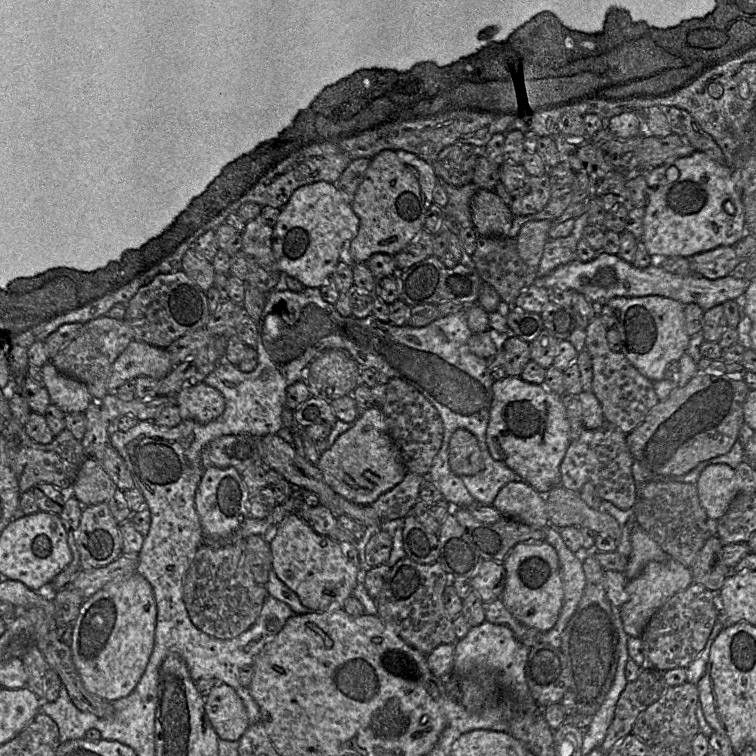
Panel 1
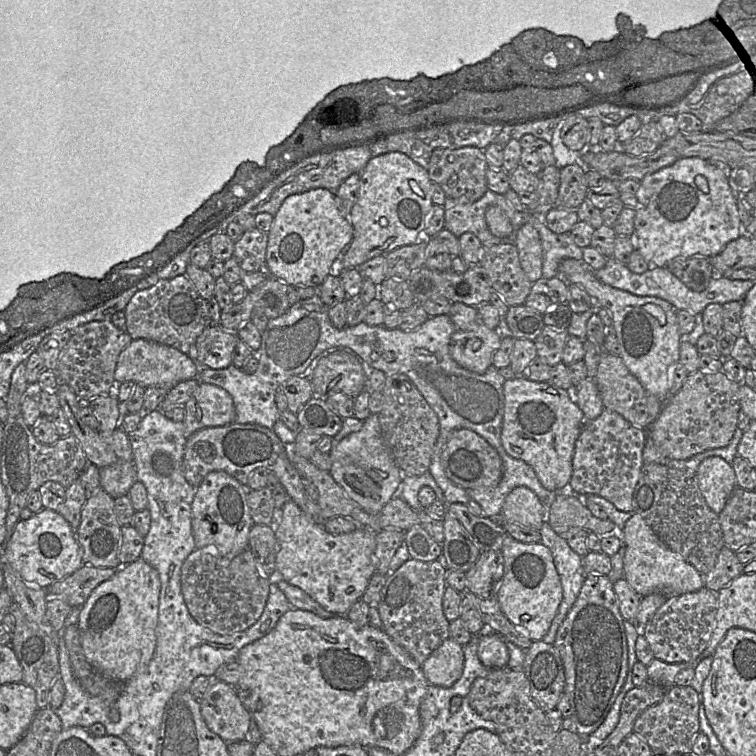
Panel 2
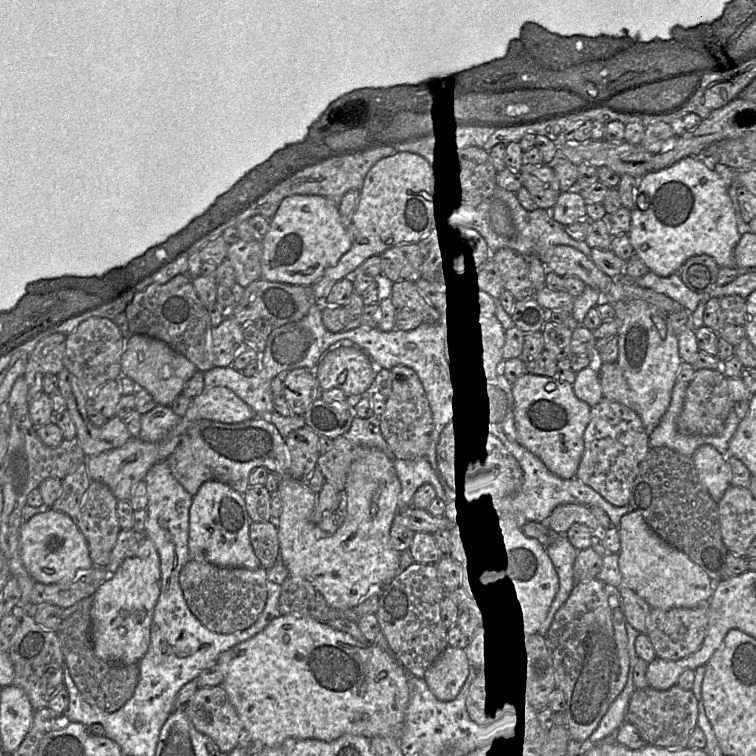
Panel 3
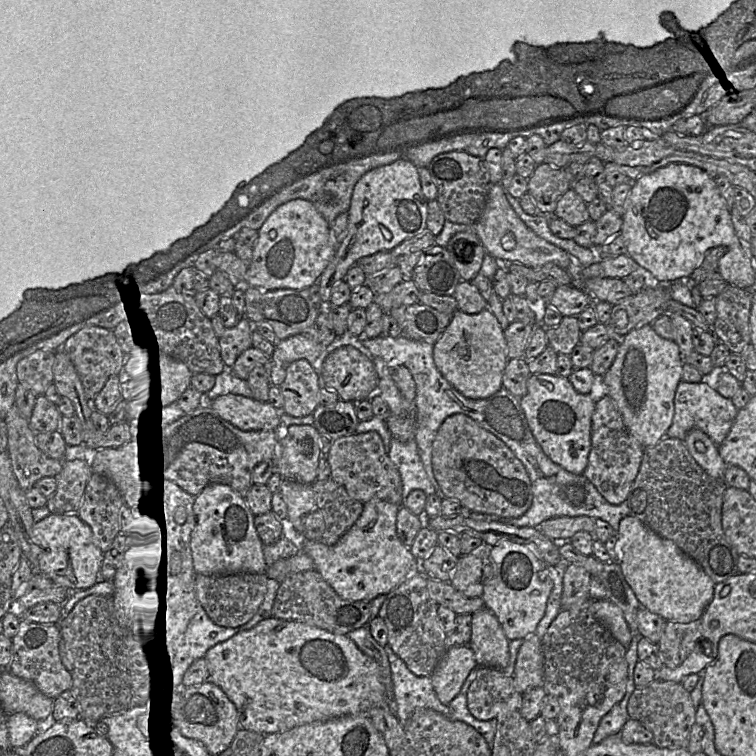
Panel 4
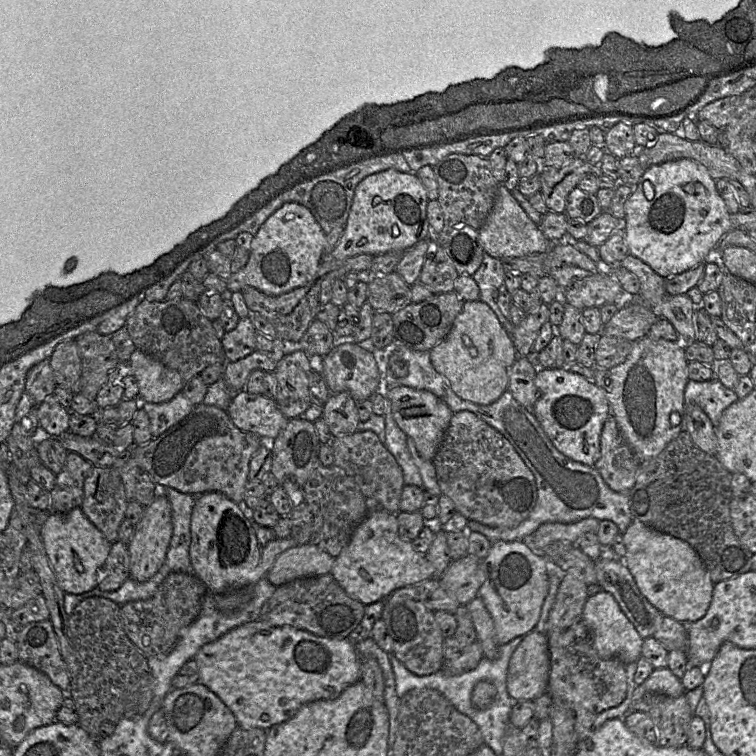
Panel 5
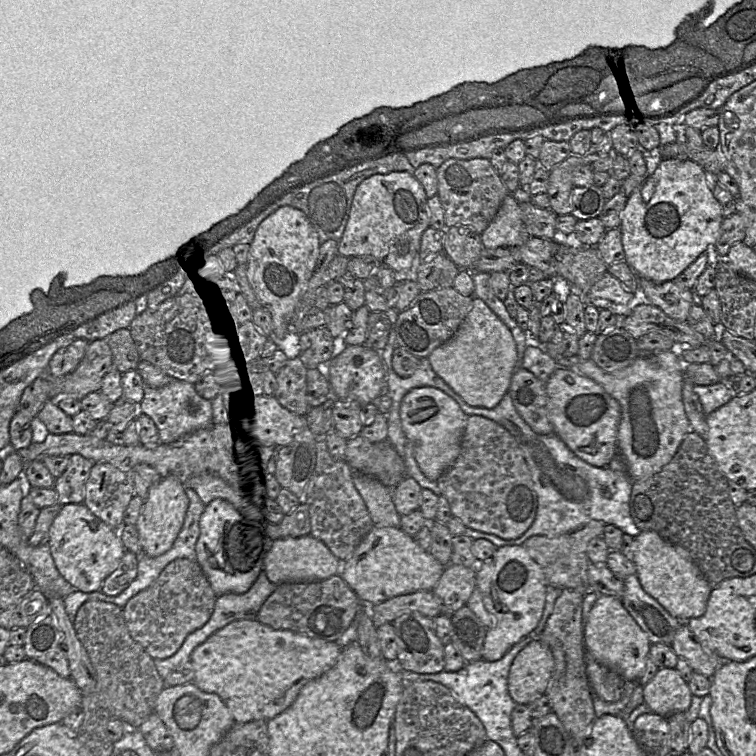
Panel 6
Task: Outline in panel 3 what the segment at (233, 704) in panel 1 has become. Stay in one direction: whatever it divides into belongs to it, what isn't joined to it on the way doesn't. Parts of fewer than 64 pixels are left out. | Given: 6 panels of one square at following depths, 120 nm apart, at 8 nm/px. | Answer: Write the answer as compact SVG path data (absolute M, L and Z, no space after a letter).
M222 685L199 688L184 711L195 729L210 737L221 752L228 754L240 744L244 726Z

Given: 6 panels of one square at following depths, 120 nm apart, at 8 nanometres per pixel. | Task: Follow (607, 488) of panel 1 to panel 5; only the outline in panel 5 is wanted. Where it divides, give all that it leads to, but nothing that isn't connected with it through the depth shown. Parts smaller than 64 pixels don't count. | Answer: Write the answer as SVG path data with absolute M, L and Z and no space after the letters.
M610 414L603 425L600 457L593 466L607 486L618 493L629 493L636 482L641 460Z

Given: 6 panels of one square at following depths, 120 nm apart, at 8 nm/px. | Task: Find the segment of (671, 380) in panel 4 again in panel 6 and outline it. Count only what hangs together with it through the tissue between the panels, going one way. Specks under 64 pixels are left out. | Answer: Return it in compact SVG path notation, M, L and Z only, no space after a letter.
M676 351L639 356L628 367L606 372L592 360L581 360L567 368L598 383L620 405L618 452L627 463L632 480L646 479L658 473L677 452L690 423L682 399L685 363Z

